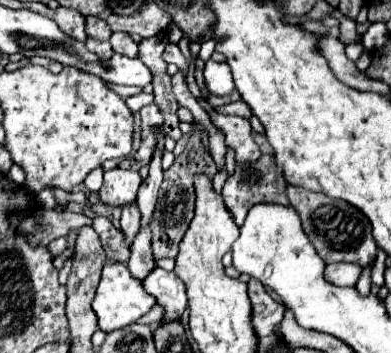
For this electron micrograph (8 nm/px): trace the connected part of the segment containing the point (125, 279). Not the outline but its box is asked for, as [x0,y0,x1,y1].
[93,261,155,333]

